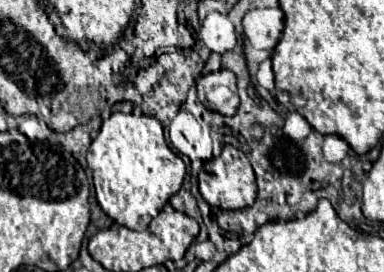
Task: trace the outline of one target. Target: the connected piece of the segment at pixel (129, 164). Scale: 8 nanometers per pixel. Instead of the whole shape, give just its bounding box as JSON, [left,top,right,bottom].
[88,112,186,230]

